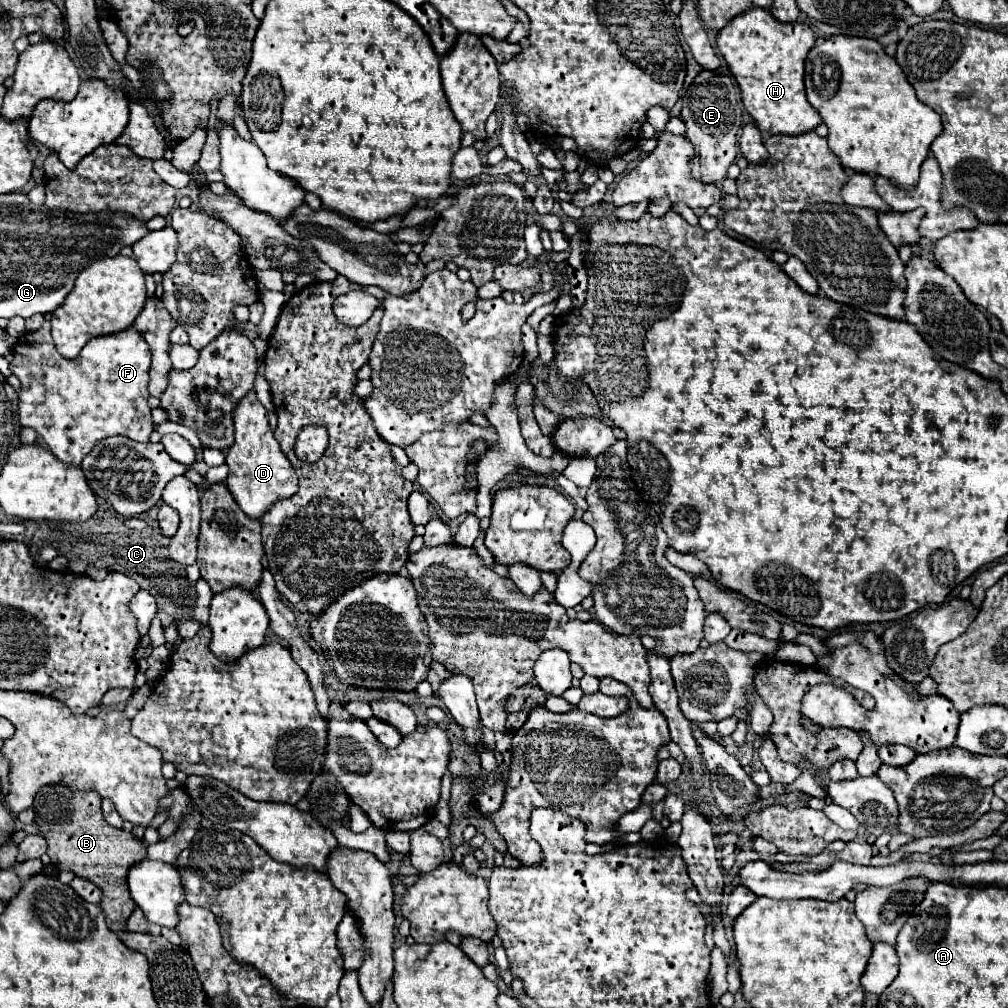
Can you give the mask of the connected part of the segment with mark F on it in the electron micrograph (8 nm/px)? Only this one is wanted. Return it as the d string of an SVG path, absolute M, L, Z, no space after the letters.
M45 321L39 331L21 335L15 345L11 371L21 381L19 421L23 427L35 429L57 459L71 465L81 465L81 459L93 449L93 445L109 435L125 435L129 439L145 443L153 431L151 409L147 405L149 367L151 351L147 343L143 343L143 335L139 335L133 325L127 327L127 331L119 331L119 335L103 335L99 339L91 339L91 343L83 347L79 359L73 361L63 359L63 355L57 353L51 339L51 323Z

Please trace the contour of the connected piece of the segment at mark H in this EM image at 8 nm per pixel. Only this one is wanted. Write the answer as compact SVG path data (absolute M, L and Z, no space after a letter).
M761 7L737 15L719 29L717 49L741 87L745 109L761 131L771 135L801 135L821 123L821 115L809 105L803 85L803 63L813 43L815 33L807 23L779 23Z

